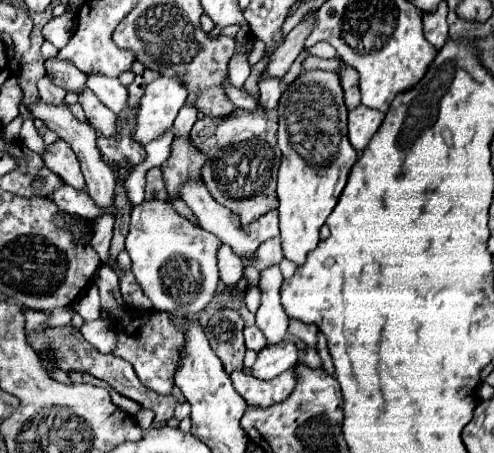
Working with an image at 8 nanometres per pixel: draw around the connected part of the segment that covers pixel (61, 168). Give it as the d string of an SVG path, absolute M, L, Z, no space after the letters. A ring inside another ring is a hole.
M56 140L56 142L48 144L46 152L42 152L42 160L52 172L56 172L64 180L64 184L74 186L78 190L82 190L86 186L84 176L80 172L80 162L64 140Z

